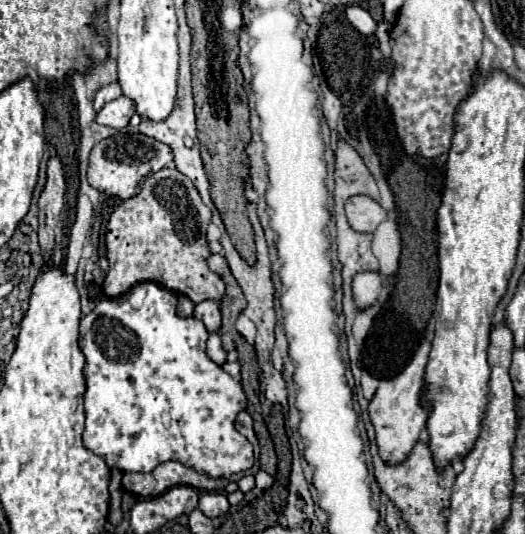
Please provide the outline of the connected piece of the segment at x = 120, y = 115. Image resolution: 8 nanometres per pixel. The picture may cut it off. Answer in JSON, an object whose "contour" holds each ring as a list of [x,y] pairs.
{"contour":[[[121,96],[121,98],[117,98],[117,100],[107,102],[107,104],[97,112],[95,122],[103,124],[103,126],[117,128],[117,130],[123,130],[123,128],[127,128],[131,116],[133,116],[133,102],[129,102],[129,98],[125,98],[125,96]]]}

